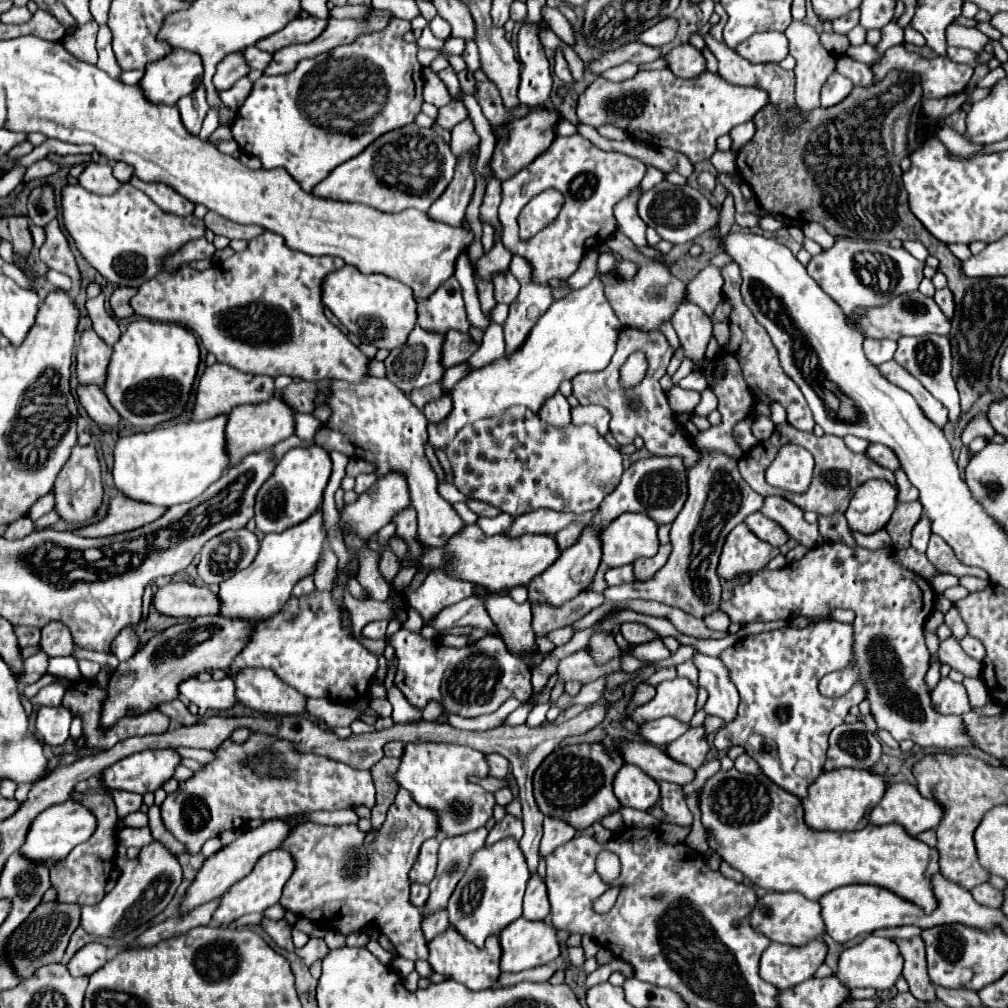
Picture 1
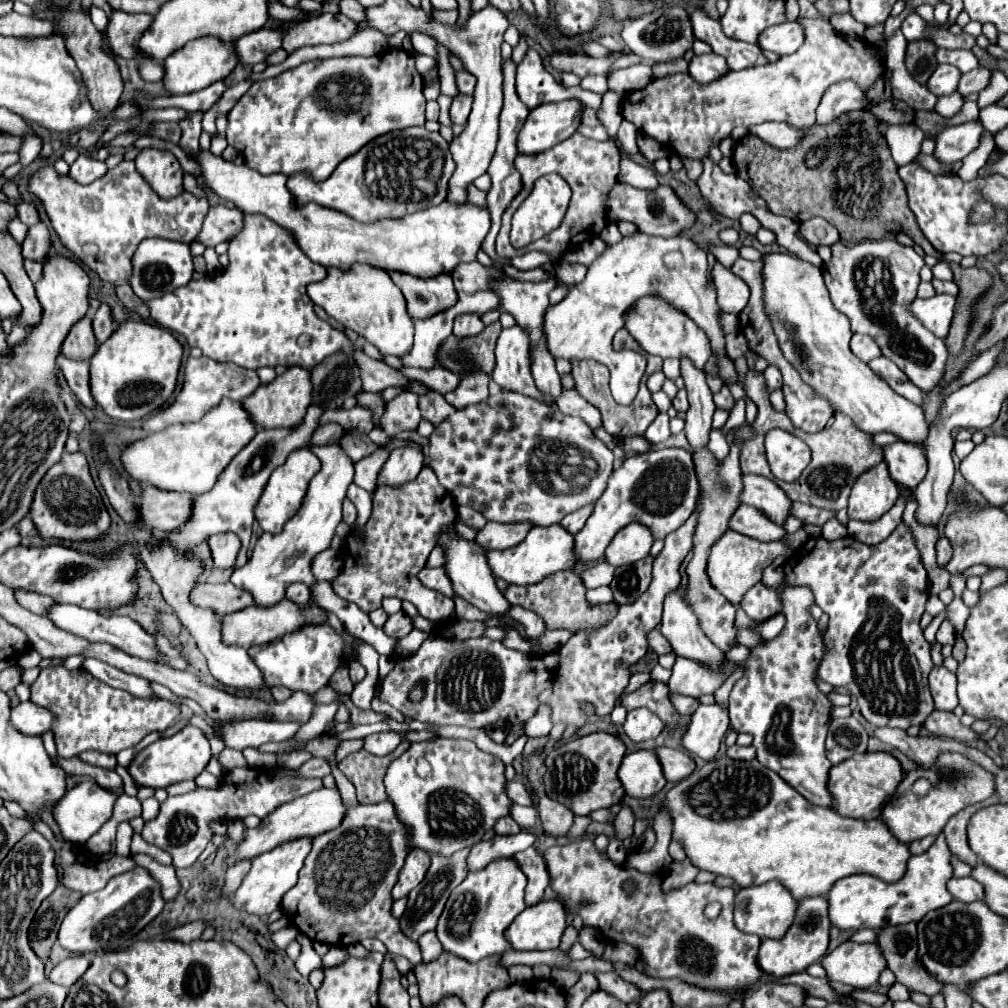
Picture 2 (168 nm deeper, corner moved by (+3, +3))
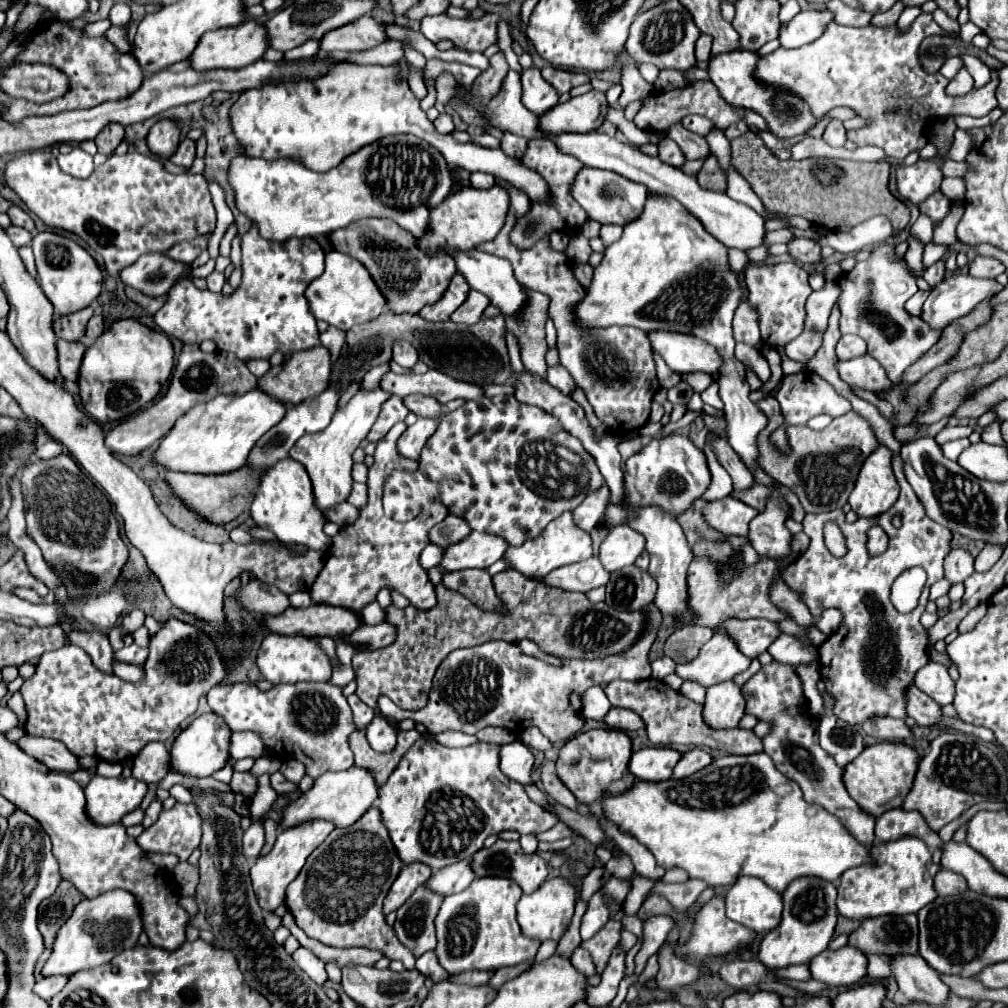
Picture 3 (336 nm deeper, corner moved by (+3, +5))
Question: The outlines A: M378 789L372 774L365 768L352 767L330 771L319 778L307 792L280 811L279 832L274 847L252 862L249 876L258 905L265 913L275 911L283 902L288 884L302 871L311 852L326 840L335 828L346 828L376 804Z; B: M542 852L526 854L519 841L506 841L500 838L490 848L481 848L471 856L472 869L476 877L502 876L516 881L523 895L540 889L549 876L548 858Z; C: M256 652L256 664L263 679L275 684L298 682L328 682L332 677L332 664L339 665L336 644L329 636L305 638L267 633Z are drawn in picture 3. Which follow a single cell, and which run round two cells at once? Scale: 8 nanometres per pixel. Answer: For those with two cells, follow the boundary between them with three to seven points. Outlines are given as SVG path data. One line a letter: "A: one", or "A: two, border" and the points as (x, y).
A: two, border (335, 827), (325, 819), (309, 819), (306, 822), (298, 823), (281, 831)
B: one
C: two, border (316, 638), (321, 649), (332, 663)

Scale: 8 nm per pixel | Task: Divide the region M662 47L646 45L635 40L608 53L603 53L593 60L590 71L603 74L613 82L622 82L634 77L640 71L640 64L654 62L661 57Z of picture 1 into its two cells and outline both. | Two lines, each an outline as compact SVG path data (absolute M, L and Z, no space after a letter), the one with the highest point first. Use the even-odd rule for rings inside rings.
M635 40L621 49L600 54L596 60L591 62L590 71L595 74L603 74L607 69L626 62L635 63L638 66L648 64L661 57L661 49L662 47L646 45Z
M626 62L607 69L607 71L603 73L603 77L613 82L622 82L634 77L637 71L640 71L637 64Z

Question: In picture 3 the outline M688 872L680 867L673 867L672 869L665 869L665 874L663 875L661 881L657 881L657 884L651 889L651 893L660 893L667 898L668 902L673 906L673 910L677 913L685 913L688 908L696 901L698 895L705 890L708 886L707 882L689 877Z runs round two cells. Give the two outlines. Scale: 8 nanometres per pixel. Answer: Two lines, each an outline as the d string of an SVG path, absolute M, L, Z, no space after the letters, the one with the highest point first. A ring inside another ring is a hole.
M673 867L672 869L665 869L665 874L663 875L661 881L667 883L677 883L680 884L685 882L690 878L685 870L680 867Z
M690 877L680 884L666 884L666 882L657 881L657 884L651 889L651 893L663 894L675 912L685 913L707 886L706 881L694 877Z

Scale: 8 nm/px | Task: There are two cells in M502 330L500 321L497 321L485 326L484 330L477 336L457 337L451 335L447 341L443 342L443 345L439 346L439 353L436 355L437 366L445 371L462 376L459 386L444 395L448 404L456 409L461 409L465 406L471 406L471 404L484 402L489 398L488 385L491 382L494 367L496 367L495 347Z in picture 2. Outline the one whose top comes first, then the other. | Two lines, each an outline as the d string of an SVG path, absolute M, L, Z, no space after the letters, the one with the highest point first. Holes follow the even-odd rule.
M497 321L485 326L477 336L451 335L439 346L437 366L461 376L472 371L484 371L484 374L491 375L496 367L495 347L502 330L500 321Z
M472 371L470 374L463 375L459 386L445 394L444 398L456 409L484 402L489 398L489 382L491 382L491 375L484 374L484 371Z

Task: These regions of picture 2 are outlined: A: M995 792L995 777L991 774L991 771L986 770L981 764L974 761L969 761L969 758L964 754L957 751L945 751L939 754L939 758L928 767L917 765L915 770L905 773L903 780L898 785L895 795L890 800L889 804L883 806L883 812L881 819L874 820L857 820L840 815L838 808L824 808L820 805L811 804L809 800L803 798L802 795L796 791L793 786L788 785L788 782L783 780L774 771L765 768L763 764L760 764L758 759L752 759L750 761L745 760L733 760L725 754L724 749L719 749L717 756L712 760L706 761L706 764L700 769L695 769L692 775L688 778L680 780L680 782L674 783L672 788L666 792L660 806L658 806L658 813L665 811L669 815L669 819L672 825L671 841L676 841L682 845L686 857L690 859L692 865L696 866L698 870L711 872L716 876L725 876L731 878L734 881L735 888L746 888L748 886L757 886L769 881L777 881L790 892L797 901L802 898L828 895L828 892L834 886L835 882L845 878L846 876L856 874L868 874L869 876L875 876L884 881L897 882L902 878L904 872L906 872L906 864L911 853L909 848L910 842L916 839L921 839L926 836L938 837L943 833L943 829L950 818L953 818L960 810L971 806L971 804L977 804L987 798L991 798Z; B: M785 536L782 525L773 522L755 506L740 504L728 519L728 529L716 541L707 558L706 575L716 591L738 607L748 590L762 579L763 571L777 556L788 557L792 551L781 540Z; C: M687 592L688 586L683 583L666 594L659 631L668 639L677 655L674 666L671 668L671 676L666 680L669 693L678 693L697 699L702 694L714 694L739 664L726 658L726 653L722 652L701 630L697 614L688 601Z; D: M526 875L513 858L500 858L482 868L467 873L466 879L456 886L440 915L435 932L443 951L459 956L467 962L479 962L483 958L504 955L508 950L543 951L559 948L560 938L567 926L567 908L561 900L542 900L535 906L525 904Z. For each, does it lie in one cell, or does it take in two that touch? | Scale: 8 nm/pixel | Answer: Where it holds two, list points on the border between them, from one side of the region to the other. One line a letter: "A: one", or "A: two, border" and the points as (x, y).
A: two, border (881, 818), (881, 821), (887, 828), (897, 838), (907, 844)
B: two, border (728, 529), (748, 535), (754, 539), (764, 541), (780, 540)
C: two, border (677, 656), (689, 657), (713, 668), (719, 666), (725, 657)
D: two, border (527, 906), (505, 929), (504, 936), (511, 948)

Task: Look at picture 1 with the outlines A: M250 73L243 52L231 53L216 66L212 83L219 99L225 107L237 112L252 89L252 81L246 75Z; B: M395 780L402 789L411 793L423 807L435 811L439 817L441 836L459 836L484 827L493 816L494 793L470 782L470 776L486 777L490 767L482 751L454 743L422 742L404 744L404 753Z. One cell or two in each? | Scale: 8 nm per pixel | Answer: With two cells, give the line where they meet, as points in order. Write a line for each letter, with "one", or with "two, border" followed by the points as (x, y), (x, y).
A: two, border (245, 77), (242, 76), (229, 88), (217, 93)
B: one

